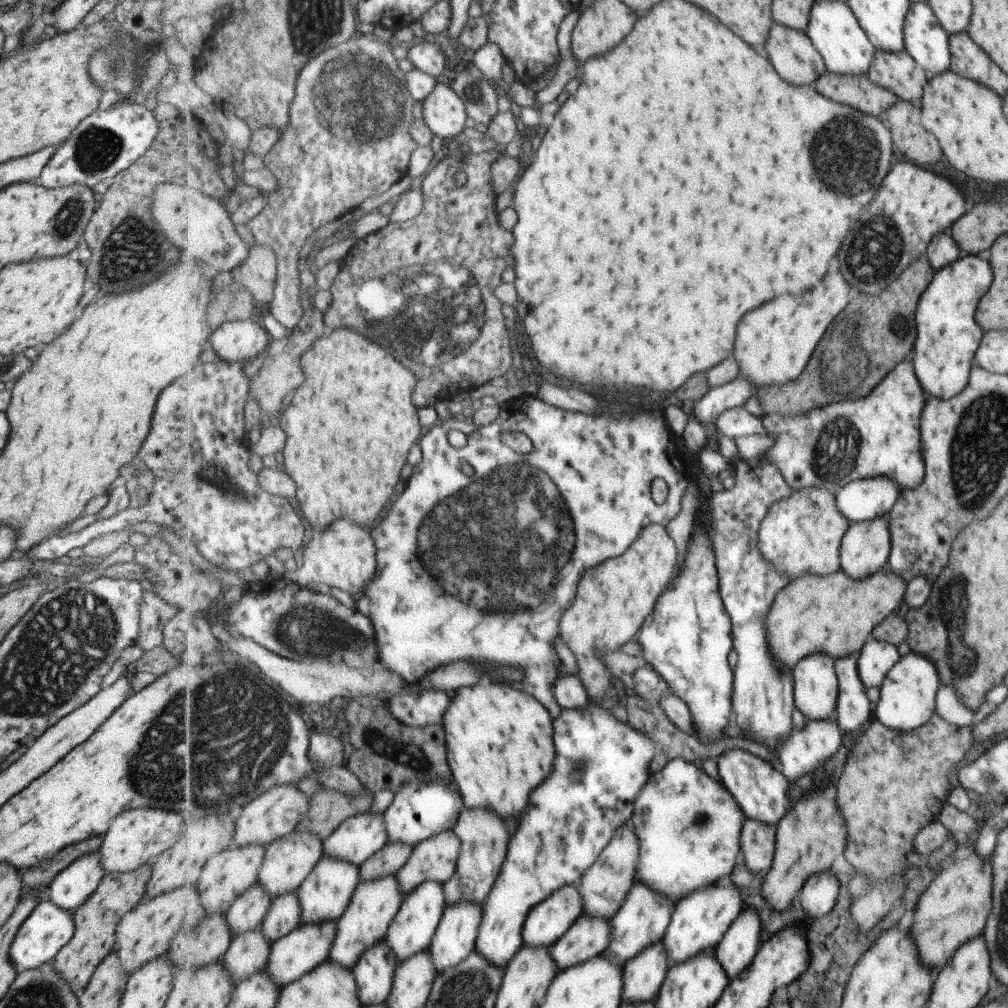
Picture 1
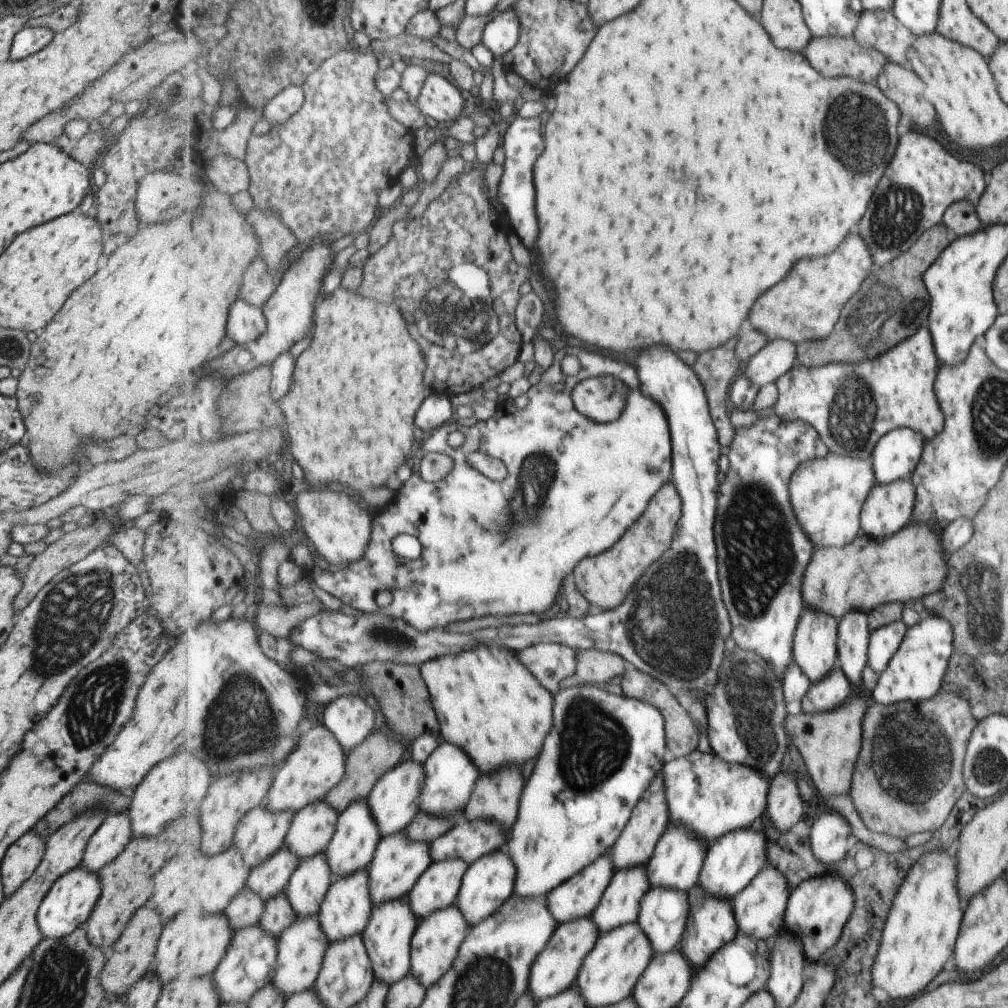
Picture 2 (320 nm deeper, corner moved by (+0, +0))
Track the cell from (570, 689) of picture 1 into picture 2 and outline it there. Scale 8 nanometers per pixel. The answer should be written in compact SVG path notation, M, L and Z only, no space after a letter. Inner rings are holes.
M541 643L516 652L531 672L555 696L561 682L578 672L578 649L561 643Z

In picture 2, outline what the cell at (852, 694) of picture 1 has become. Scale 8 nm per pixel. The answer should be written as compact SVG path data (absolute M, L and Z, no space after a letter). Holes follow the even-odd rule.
M849 611L840 619L839 625L839 656L840 668L847 675L847 680L853 684L853 691L859 690L860 678L865 666L865 650L869 629L867 628L868 618L861 611Z

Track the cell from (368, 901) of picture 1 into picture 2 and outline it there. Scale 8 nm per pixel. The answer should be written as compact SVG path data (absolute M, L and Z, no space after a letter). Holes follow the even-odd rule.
M405 831L383 837L369 866L374 906L407 896L433 862L431 842L413 840Z

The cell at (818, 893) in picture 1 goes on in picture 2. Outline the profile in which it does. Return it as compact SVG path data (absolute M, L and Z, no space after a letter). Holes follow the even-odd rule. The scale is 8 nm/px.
M823 810L816 820L810 820L810 839L815 856L833 868L847 854L849 823L847 818L833 810Z

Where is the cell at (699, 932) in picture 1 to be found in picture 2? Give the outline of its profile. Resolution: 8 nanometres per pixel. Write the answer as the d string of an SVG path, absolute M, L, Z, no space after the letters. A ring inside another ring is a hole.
M743 827L718 838L709 845L699 885L708 893L733 900L754 882L754 878L768 865L768 836L766 832Z

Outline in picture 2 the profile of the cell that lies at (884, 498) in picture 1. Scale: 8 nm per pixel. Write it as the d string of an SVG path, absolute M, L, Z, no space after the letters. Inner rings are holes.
M907 427L896 428L881 435L881 438L872 448L871 456L872 468L876 478L875 484L885 484L895 479L911 480L912 470L918 463L924 443L925 440L920 432Z

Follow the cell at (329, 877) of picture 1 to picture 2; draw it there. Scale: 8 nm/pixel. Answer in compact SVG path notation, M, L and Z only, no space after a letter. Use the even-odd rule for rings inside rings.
M367 798L350 804L340 814L335 836L325 851L334 878L344 877L369 868L381 839L382 830L379 828L378 820L374 817Z

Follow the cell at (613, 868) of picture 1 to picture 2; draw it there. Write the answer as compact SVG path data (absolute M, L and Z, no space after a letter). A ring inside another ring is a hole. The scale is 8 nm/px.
M661 772L654 778L649 790L637 803L630 822L627 823L622 835L619 836L617 842L611 848L610 854L616 870L636 867L637 865L647 865L654 855L661 837L669 830L671 822L672 816L670 815L670 806L666 795L666 778Z

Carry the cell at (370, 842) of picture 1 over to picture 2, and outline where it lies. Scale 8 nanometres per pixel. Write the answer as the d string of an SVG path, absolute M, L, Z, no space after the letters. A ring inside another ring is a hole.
M407 756L397 766L381 775L367 800L382 830L382 838L405 831L420 813L420 797L426 786L426 768L413 757Z

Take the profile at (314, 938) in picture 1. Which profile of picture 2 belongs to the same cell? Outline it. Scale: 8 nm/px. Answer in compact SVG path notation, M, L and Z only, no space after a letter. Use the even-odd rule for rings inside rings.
M370 869L354 872L334 880L319 912L322 927L330 938L330 944L347 937L362 934L373 916L374 900L370 891Z

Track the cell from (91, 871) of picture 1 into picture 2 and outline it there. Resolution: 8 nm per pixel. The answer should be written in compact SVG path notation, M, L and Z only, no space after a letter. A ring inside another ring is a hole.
M127 810L107 815L87 839L80 865L97 873L125 848L131 837Z

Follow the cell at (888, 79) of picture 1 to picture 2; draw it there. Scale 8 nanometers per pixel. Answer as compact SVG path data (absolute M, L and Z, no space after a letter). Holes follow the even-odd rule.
M892 9L863 10L853 37L862 47L877 49L895 64L907 64L907 52L915 40L907 32L907 28L895 18Z

